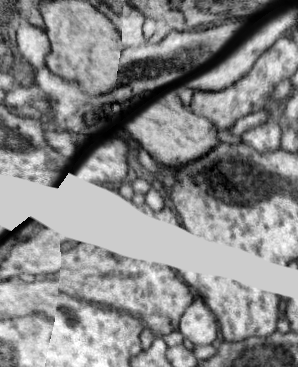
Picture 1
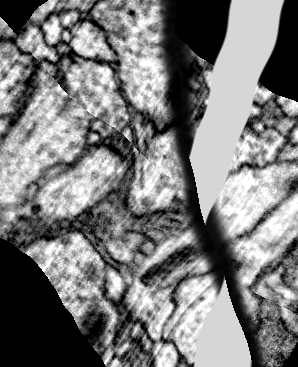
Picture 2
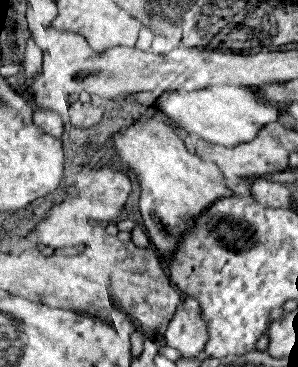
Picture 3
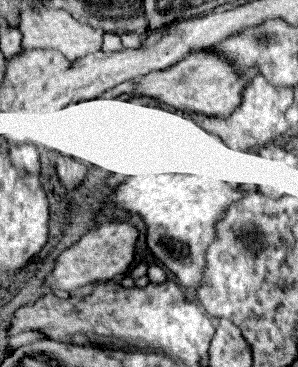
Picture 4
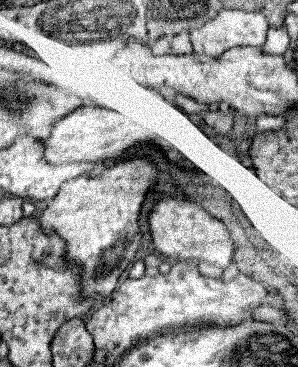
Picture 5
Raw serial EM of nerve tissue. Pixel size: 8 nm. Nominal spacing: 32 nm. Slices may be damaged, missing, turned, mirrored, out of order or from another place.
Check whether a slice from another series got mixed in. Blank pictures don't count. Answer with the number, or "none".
none

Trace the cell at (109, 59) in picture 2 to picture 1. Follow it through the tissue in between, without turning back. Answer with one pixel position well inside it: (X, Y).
(199, 326)

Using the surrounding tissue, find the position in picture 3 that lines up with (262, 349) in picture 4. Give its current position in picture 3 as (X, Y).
(221, 333)

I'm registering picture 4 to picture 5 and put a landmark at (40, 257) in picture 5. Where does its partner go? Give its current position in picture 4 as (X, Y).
(249, 242)

